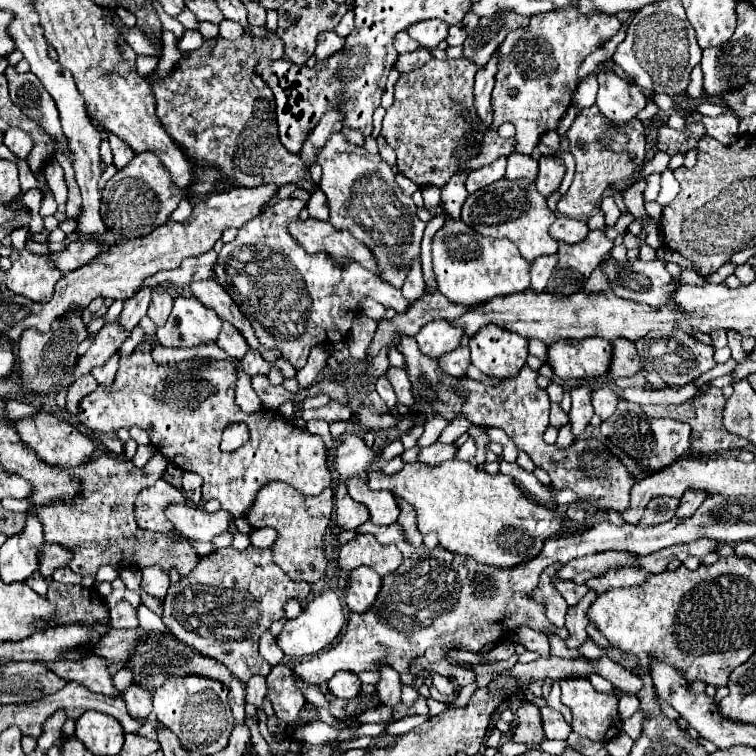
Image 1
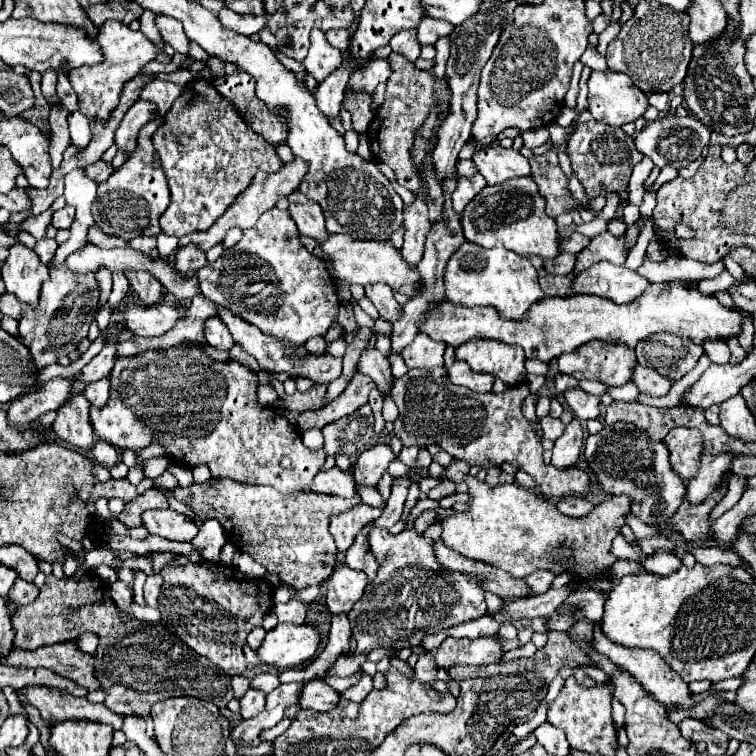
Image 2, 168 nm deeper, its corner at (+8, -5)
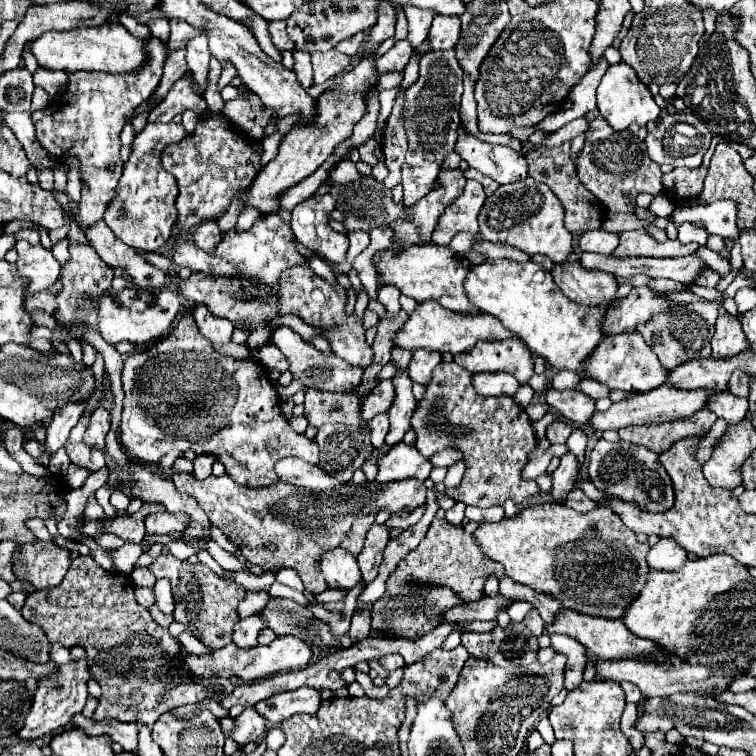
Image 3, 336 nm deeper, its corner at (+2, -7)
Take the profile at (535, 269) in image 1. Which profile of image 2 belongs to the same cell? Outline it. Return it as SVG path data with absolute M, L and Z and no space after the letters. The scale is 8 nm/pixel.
M560 252L554 260L544 262L546 272L548 274L562 274L562 276L570 276L574 272L576 266L576 254L568 254L568 252Z

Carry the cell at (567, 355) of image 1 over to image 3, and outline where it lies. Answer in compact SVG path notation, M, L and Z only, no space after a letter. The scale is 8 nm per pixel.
M638 332L632 334L616 334L606 336L598 348L590 354L590 360L582 364L586 368L586 378L596 380L610 390L626 390L626 392L648 392L652 388L658 388L662 382L666 382L668 370L660 366L656 354L650 350L650 346L644 342L644 338Z

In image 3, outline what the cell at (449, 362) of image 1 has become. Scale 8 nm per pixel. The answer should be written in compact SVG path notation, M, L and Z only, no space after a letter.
M506 372L474 374L472 384L474 384L474 390L482 396L502 396L502 394L514 396L516 390L520 388L518 380L514 380L514 376L510 376Z

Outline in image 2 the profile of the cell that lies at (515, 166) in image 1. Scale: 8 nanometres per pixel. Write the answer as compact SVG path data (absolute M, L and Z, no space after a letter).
M498 142L478 148L472 156L472 162L476 170L484 174L484 180L488 184L500 184L510 178L530 176L528 160L516 150L502 148Z

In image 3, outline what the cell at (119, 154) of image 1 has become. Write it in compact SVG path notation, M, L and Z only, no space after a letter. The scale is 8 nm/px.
M180 78L170 88L166 98L148 112L148 122L170 122L176 114L188 108L192 108L196 114L202 114L206 110L206 100L192 92L188 78Z

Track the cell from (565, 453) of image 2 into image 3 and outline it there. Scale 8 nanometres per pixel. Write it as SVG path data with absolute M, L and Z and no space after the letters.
M566 452L560 458L558 470L552 472L552 490L550 490L550 494L554 496L554 502L564 502L566 494L574 488L574 482L578 478L578 470L580 470L578 458L572 452Z

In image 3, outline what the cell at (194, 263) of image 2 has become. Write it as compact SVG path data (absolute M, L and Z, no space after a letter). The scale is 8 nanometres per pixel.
M212 220L192 232L194 244L198 244L198 248L202 248L204 252L214 252L214 244L218 244L220 238L222 238L222 232L218 228L218 222L214 224Z

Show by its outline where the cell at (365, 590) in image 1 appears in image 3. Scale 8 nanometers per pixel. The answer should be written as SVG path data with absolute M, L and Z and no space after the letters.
M334 548L334 550L326 552L322 556L320 570L322 570L322 574L326 578L326 584L330 588L350 592L358 584L366 586L366 582L362 580L362 574L360 574L356 558L350 552L342 550L342 548Z

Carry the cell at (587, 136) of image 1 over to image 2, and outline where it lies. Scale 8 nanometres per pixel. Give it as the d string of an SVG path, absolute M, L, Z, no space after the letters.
M586 110L580 114L578 126L574 134L568 140L568 152L572 160L572 168L582 182L588 198L596 196L608 196L616 192L622 200L628 198L628 180L632 174L632 168L644 158L636 146L632 136L624 134L622 128L608 126L604 122L598 122L592 118L592 114Z

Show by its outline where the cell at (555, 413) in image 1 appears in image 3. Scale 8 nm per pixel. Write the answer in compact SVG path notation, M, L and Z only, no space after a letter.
M554 422L554 424L550 424L548 426L548 430L546 430L546 438L554 444L554 442L560 442L560 444L564 444L566 440L568 440L568 436L570 436L570 432L572 432L572 426L570 424L566 424L566 422Z

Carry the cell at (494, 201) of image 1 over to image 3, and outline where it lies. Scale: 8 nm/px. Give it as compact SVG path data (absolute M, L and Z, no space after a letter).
M530 176L506 186L500 186L482 206L478 216L480 234L488 242L506 242L528 254L544 254L552 262L562 264L572 252L572 234L564 228L564 208L554 192L534 182Z

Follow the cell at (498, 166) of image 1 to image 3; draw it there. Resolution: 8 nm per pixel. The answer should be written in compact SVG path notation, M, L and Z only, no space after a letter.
M468 180L462 194L444 210L432 234L436 244L448 244L456 232L478 232L478 212L486 200L484 188L476 180Z

